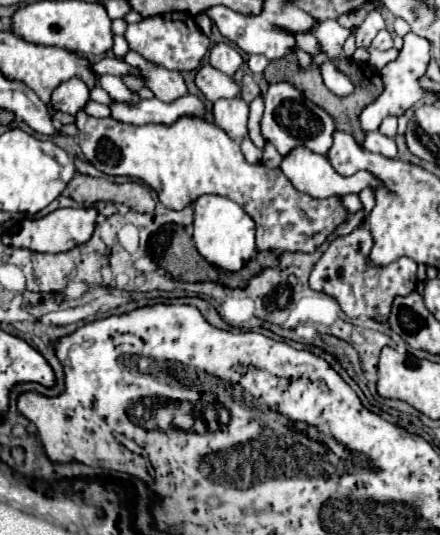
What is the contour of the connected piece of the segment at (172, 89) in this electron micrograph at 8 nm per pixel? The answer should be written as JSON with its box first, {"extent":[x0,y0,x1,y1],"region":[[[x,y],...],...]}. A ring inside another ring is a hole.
{"extent":[124,50,188,102],"region":[[[130,50],[124,60],[132,66],[140,66],[140,70],[144,70],[144,82],[146,86],[154,92],[154,96],[162,102],[174,102],[176,98],[182,98],[188,94],[186,82],[182,78],[180,72],[174,70],[166,70],[162,66],[156,66],[152,62],[146,62],[144,58],[140,58],[140,54],[136,54],[134,50]]]}

